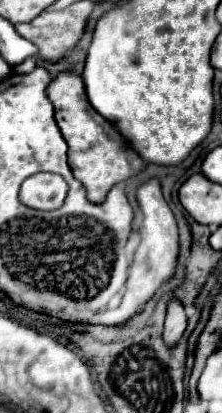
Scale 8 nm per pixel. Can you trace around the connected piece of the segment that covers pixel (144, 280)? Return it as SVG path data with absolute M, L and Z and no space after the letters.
M149 180L137 190L137 200L143 212L143 224L139 228L141 244L135 250L135 258L129 270L127 278L127 290L125 296L119 304L117 310L105 312L103 314L103 324L105 326L121 326L127 324L131 318L141 314L143 306L155 296L155 292L175 274L177 270L177 260L179 260L179 230L177 230L177 220L169 208L169 204L163 198L161 186L157 180Z

